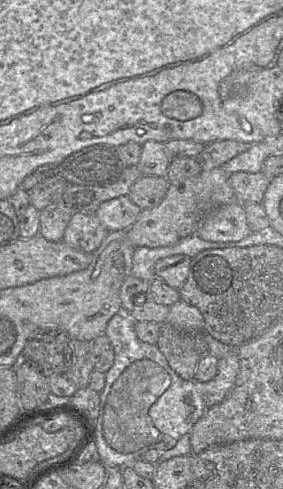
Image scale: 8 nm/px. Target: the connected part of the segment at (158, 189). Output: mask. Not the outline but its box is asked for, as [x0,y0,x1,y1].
[127,176,169,210]

